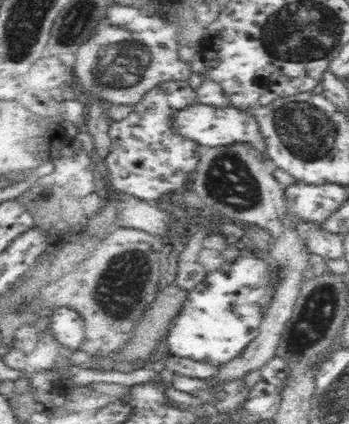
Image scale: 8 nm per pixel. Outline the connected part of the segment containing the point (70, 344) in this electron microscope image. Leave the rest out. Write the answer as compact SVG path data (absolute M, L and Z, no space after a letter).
M55 308L51 313L50 332L54 339L64 346L64 350L79 351L80 344L84 340L85 327L79 312L73 308Z

